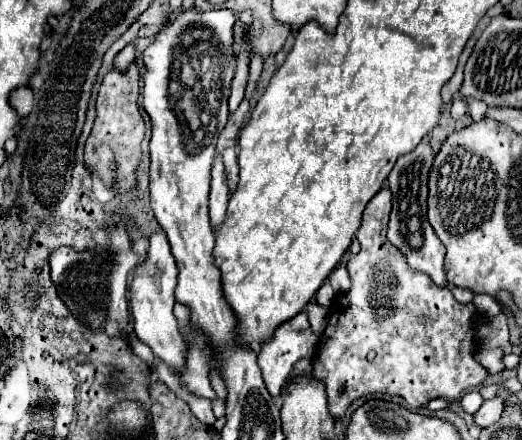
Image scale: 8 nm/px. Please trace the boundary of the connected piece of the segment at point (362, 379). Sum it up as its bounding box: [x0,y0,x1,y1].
[313,188,487,420]

